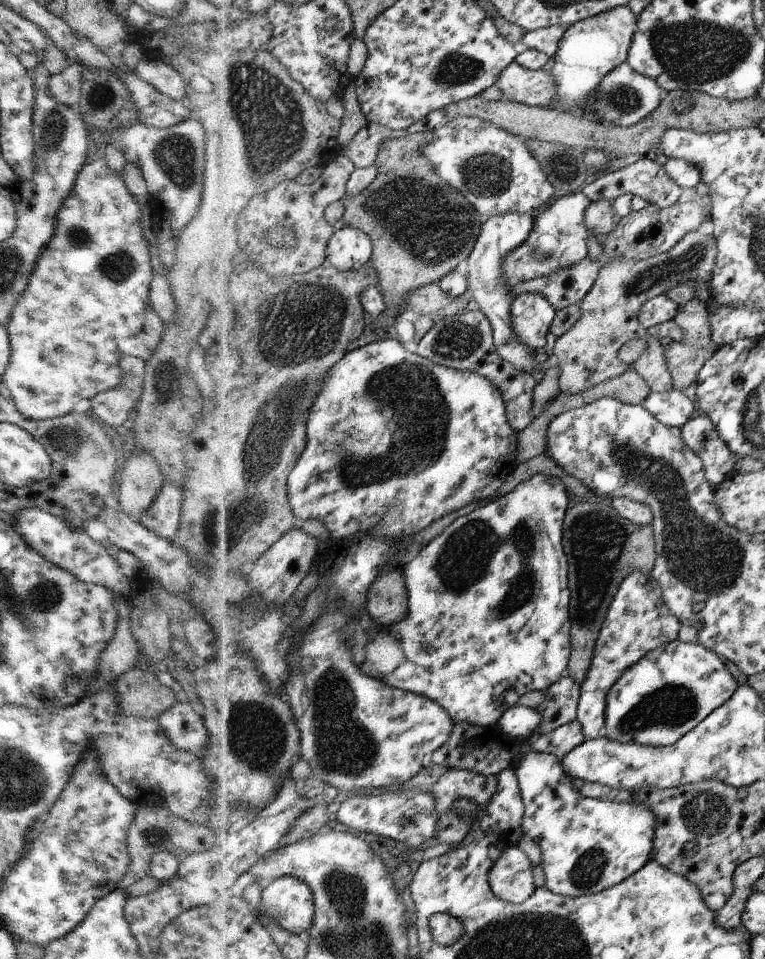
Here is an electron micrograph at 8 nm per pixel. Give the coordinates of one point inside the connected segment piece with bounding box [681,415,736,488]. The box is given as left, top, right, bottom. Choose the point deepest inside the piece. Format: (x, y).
(700, 434)

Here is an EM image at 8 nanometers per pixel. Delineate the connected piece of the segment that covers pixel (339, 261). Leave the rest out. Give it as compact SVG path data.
M356 227L337 231L328 247L327 262L341 271L359 271L372 262L375 244L371 235Z

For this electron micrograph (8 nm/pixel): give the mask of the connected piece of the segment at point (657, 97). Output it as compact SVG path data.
M622 62L602 78L600 85L585 98L583 104L585 112L590 117L596 116L598 121L612 123L619 128L627 128L644 120L655 108L658 108L664 94L664 90L658 86L656 80L641 75L628 62Z

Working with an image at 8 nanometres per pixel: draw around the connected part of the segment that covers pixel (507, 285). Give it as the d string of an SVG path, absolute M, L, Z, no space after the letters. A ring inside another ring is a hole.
M509 212L501 215L489 216L481 226L481 234L474 245L473 252L469 254L468 262L468 295L478 303L479 309L489 318L493 327L493 342L497 353L503 359L510 361L520 372L531 371L536 366L536 349L531 349L519 341L515 335L511 316L509 313L514 298L511 288L514 282L503 273L502 263L518 245L525 241L533 225L533 216L530 213Z

